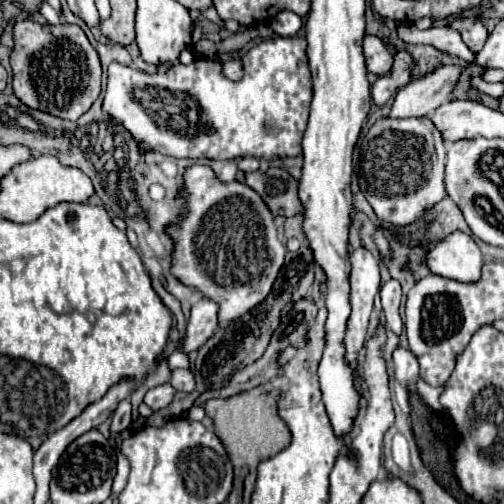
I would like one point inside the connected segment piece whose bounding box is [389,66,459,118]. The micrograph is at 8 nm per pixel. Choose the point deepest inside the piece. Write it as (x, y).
(420, 97)

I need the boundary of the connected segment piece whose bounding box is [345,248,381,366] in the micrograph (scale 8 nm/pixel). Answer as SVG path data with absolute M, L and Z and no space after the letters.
M367 248L351 250L351 318L347 324L347 362L357 366L357 352L363 344L373 298L379 292L379 258Z

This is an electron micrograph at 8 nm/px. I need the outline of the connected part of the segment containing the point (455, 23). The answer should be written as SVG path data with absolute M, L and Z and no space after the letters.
M457 16L449 20L449 28L457 30L471 52L479 52L487 40L487 28L481 16Z

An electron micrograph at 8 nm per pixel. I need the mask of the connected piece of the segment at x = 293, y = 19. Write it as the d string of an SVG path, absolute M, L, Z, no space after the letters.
M283 10L277 14L277 18L271 22L271 28L279 34L279 36L295 36L301 28L301 18L295 12Z

